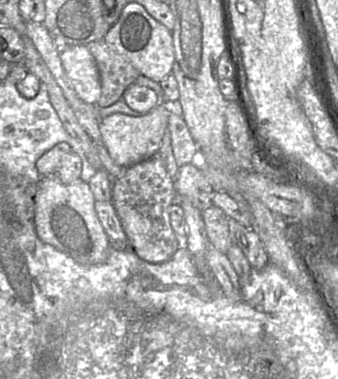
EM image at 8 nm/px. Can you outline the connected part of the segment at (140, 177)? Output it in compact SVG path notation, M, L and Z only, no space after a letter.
M159 156L143 160L126 168L124 175L113 179L112 203L128 238L129 247L144 261L168 261L183 245L172 229L169 207L177 199L174 179L168 174Z

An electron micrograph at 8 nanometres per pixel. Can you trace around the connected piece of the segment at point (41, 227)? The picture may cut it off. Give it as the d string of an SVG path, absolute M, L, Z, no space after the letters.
M57 174L42 176L35 195L34 226L38 237L79 264L105 262L112 247L97 216L95 202L89 184L81 179L65 184Z

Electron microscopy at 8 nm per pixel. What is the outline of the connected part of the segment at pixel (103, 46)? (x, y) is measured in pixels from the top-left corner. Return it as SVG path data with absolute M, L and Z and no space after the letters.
M104 40L87 45L97 64L102 93L97 107L106 108L123 99L124 91L140 76L132 64Z

